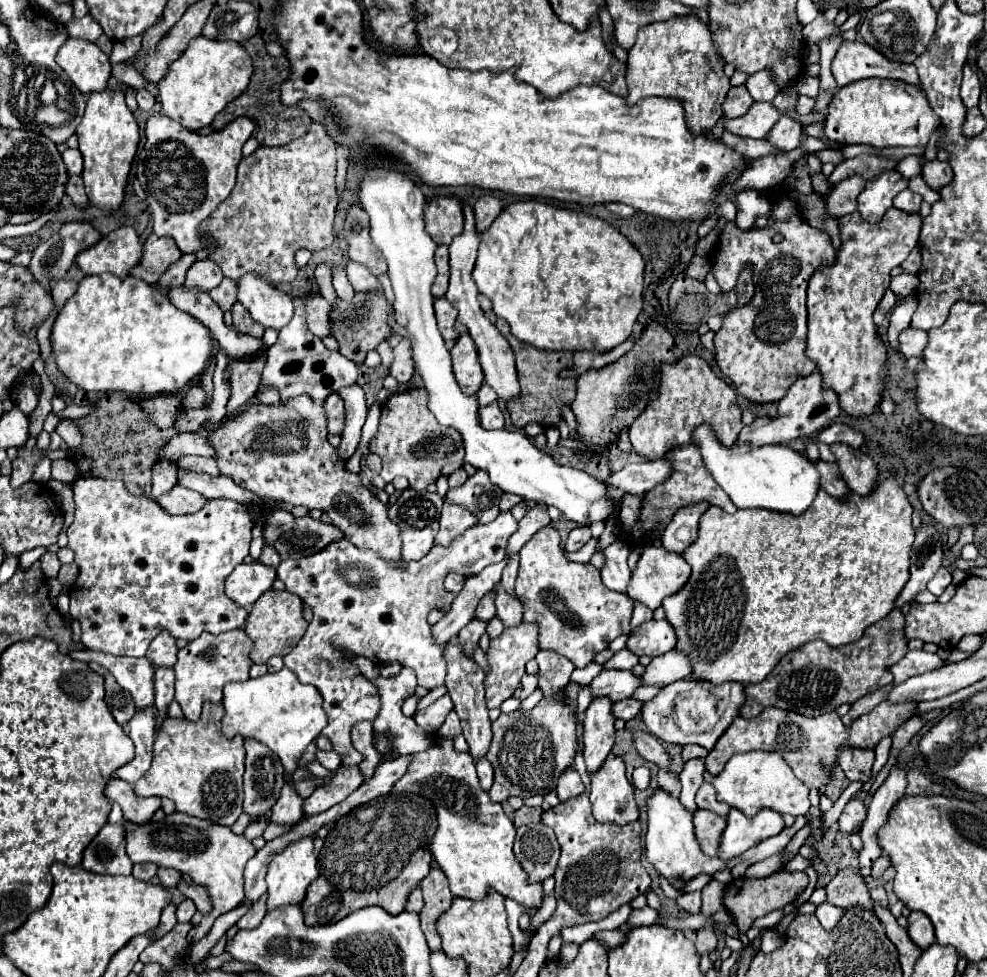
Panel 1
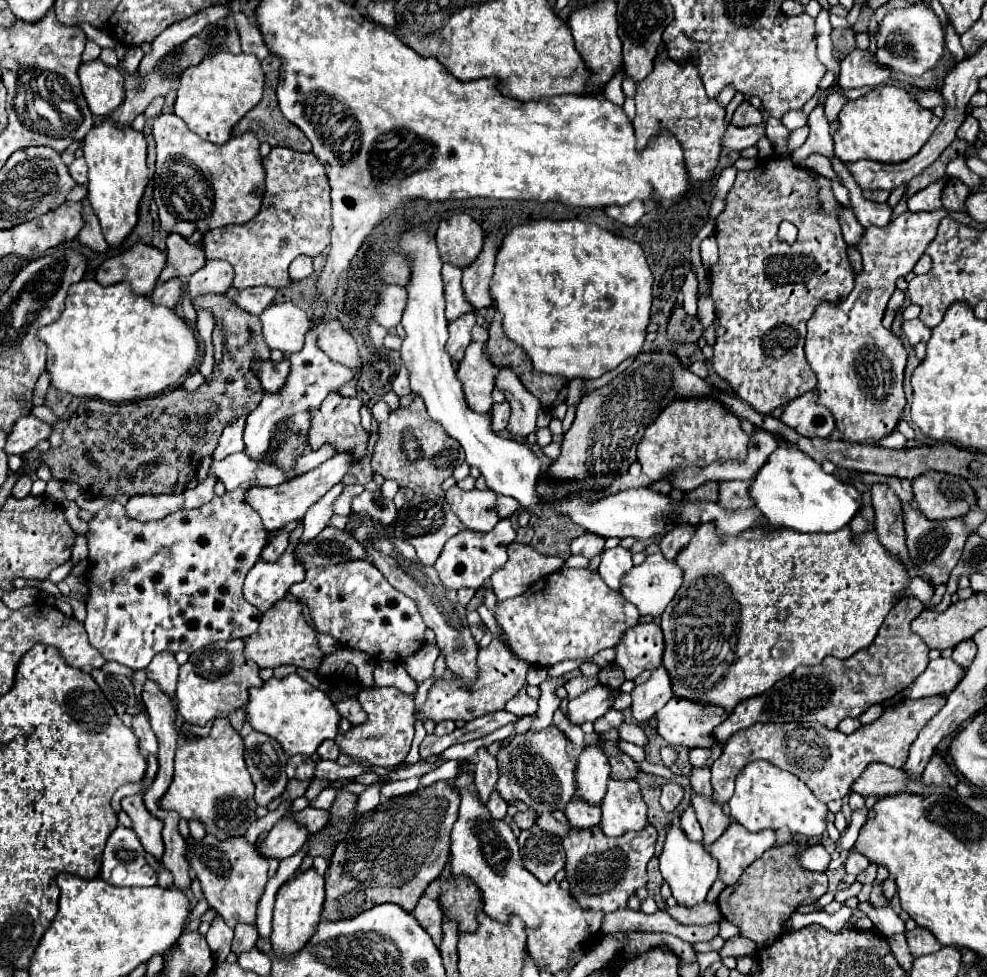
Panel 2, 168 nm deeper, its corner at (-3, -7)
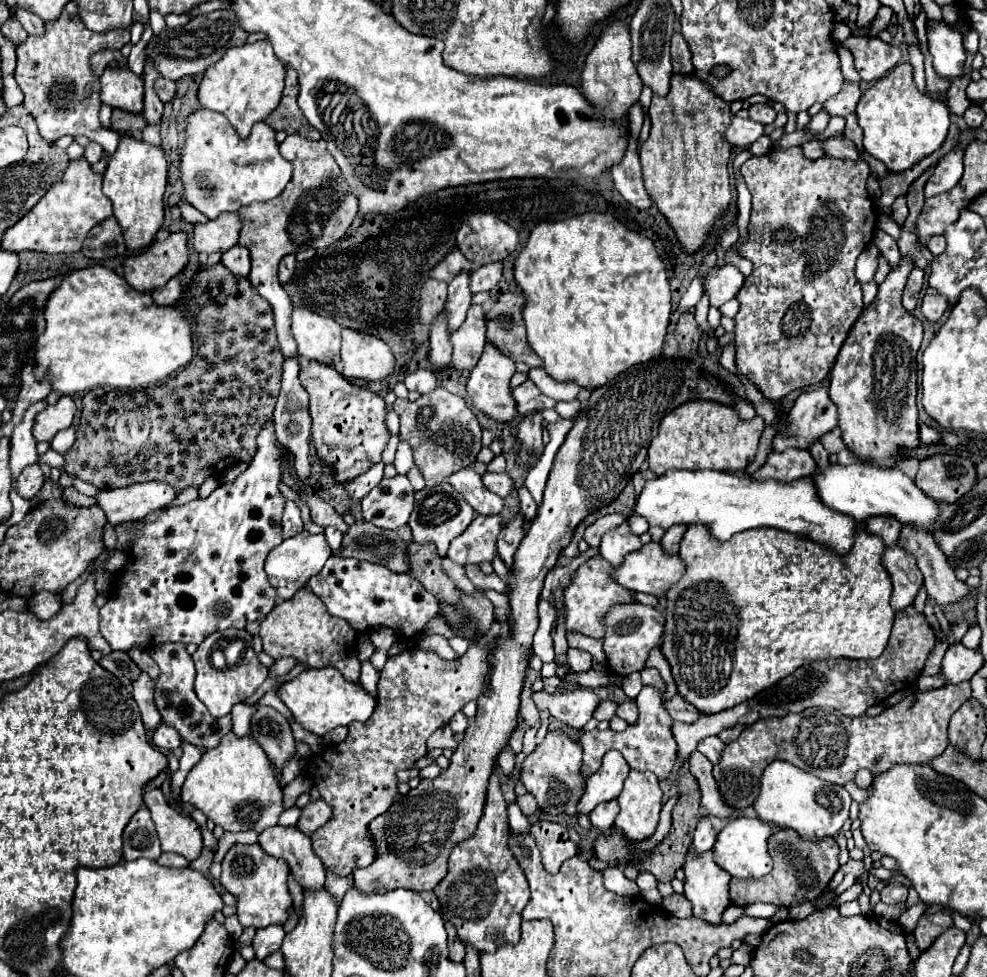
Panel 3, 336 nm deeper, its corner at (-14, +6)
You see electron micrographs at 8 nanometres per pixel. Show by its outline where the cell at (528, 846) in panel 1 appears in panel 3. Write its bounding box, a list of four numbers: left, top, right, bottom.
[531,820,577,874]

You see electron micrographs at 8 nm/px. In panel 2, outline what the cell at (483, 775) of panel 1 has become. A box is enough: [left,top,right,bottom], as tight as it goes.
[486,791,508,819]

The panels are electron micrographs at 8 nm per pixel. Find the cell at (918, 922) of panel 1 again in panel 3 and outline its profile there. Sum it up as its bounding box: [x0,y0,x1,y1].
[913,912,953,950]

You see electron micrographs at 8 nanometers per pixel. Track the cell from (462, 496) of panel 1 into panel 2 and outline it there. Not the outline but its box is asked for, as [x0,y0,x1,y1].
[446,485,500,531]

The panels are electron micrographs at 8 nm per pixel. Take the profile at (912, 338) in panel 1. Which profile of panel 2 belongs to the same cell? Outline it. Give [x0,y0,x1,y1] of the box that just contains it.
[902,319,930,347]

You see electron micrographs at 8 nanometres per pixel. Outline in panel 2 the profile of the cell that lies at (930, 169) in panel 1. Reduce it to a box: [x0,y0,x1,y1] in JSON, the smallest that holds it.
[942,177,970,211]

